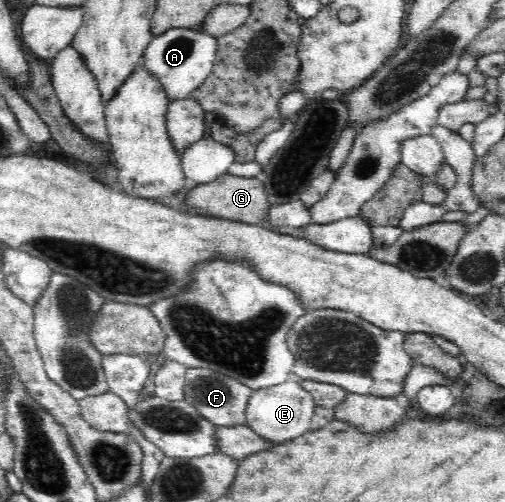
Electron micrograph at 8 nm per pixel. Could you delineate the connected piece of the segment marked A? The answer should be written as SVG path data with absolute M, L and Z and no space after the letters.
M170 28L168 32L153 36L153 42L146 50L143 69L159 84L169 102L186 100L198 90L210 76L216 56L216 38L208 36L199 28Z

